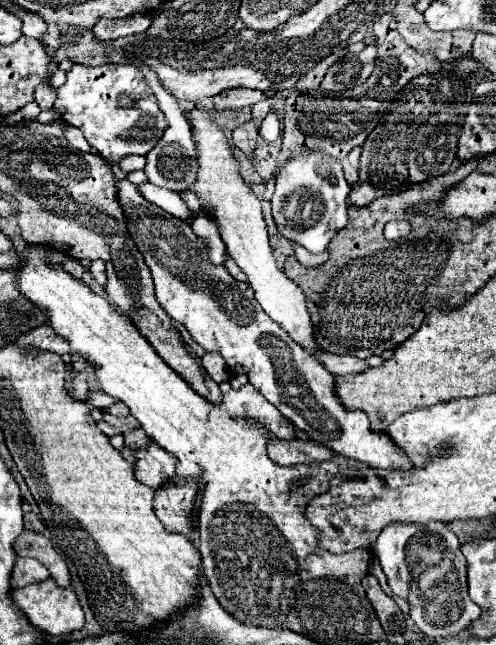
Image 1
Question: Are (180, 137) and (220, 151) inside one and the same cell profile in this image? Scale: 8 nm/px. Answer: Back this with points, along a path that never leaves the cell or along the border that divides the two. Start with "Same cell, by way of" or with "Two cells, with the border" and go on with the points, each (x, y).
Two cells, with the border (181, 102), (186, 119), (188, 120), (192, 132), (192, 141), (196, 146), (196, 180), (194, 181), (194, 184), (192, 185), (191, 189)

